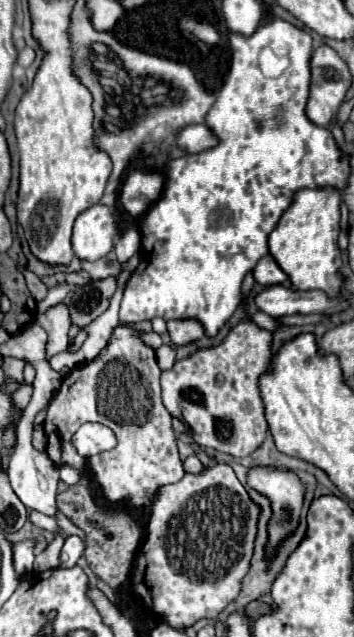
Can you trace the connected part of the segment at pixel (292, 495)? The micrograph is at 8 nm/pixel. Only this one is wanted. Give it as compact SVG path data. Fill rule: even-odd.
M251 468L247 482L271 500L273 518L269 522L269 548L275 548L297 526L305 488L293 472L281 468Z

